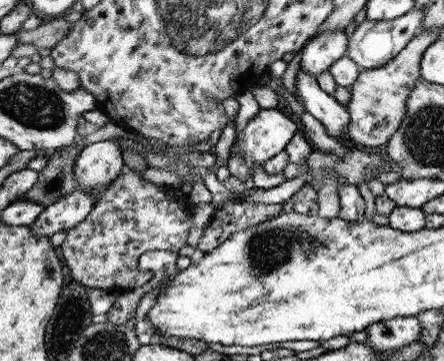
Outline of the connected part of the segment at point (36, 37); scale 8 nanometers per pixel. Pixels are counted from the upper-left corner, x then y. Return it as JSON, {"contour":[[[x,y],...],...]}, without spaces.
{"contour":[[[57,17],[44,21],[40,26],[32,30],[20,29],[17,31],[20,42],[27,45],[35,45],[37,50],[51,49],[60,39],[68,34],[70,25],[67,20]]]}

